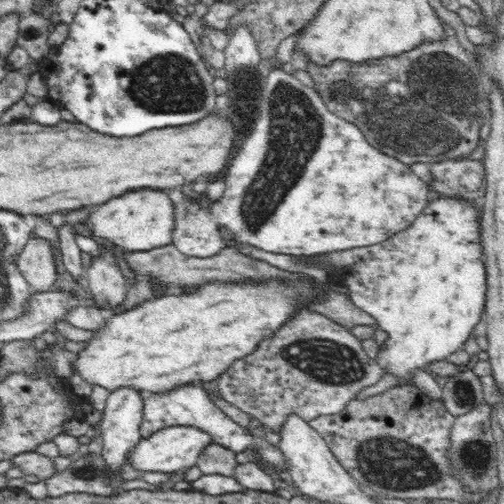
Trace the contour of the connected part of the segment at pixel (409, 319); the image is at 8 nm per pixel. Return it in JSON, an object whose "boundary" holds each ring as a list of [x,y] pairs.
{"boundary":[[[436,200],[436,202],[428,204],[420,212],[420,216],[412,222],[412,226],[408,226],[408,230],[396,234],[394,238],[390,238],[390,240],[386,240],[382,244],[376,244],[376,246],[368,246],[368,248],[354,248],[354,250],[346,250],[346,252],[330,253],[330,258],[338,264],[338,270],[336,270],[334,276],[344,274],[344,282],[350,286],[350,292],[352,292],[351,302],[354,302],[356,307],[360,308],[363,312],[373,316],[377,322],[376,328],[381,331],[383,330],[386,334],[383,341],[378,341],[380,346],[378,346],[378,355],[375,361],[378,367],[382,369],[383,375],[392,375],[398,379],[395,386],[415,386],[413,379],[416,378],[416,373],[419,370],[430,373],[429,368],[432,364],[444,362],[454,352],[464,348],[464,342],[470,338],[470,332],[480,322],[487,300],[486,266],[482,264],[482,246],[480,246],[480,242],[476,242],[480,234],[481,232],[478,232],[478,226],[476,226],[476,212],[466,202],[458,202],[458,200]]]}

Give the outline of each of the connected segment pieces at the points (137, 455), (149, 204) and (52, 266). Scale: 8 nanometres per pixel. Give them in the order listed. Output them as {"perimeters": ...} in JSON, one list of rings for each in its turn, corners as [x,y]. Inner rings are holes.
{"perimeters":[[[[170,426],[140,440],[129,452],[128,459],[130,466],[143,474],[160,472],[160,474],[170,474],[177,478],[185,469],[196,466],[203,448],[212,442],[211,436],[199,427]]],[[[138,189],[111,198],[98,205],[92,216],[92,228],[96,236],[108,238],[114,246],[132,252],[150,251],[173,244],[173,230],[176,226],[176,205],[172,204],[169,190]]],[[[38,237],[32,238],[17,259],[17,269],[28,284],[38,288],[40,293],[52,290],[59,279],[57,262],[61,259],[53,246],[59,246],[59,241],[53,243]]]]}

